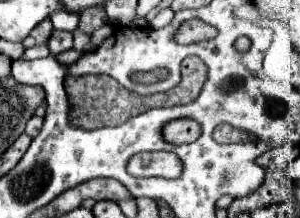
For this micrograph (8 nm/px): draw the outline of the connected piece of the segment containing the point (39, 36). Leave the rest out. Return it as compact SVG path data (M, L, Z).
M46 19L46 21L42 21L40 25L36 25L34 27L34 31L24 39L24 49L28 49L28 47L34 47L34 45L42 45L42 43L46 43L48 39L50 39L50 33L52 33L54 29L52 29L52 23L50 23L50 19Z

